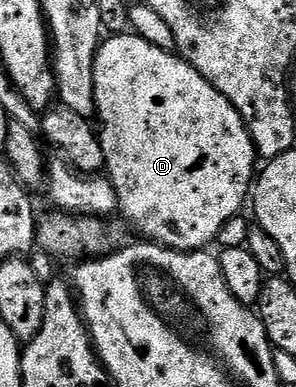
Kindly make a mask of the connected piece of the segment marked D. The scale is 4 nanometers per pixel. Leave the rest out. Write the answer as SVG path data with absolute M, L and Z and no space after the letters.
M135 32L117 34L101 41L100 49L96 51L95 71L96 107L99 121L104 121L104 127L99 127L98 130L101 148L105 152L107 167L110 170L112 168L110 181L118 191L119 207L132 221L133 228L140 233L137 235L143 236L149 242L158 242L161 246L169 246L171 250L187 252L211 247L211 242L215 243L219 239L224 225L243 211L240 209L246 206L249 201L250 191L253 189L254 179L258 174L256 144L252 141L252 131L248 130L244 118L234 108L234 104L230 104L230 100L226 100L226 96L222 96L222 92L218 92L218 88L214 88L214 84L206 81L190 63L184 61L179 53L156 47Z

